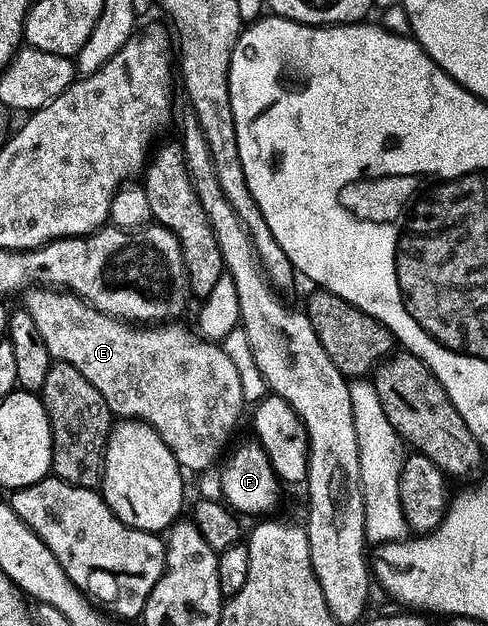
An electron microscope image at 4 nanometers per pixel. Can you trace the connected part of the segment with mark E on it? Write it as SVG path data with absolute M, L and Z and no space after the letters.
M51 287L32 288L26 297L27 313L33 315L33 323L37 323L37 331L41 331L41 339L45 339L45 347L51 352L52 358L56 362L72 364L81 371L101 391L116 418L143 421L153 427L153 431L161 435L165 447L173 451L180 470L188 474L203 475L214 470L211 468L215 464L220 464L221 458L228 452L227 444L230 443L231 436L243 417L243 407L245 408L241 375L222 344L206 341L194 332L191 334L183 323L140 327L119 321L116 317L98 313L86 301L80 301L66 291L56 291Z

